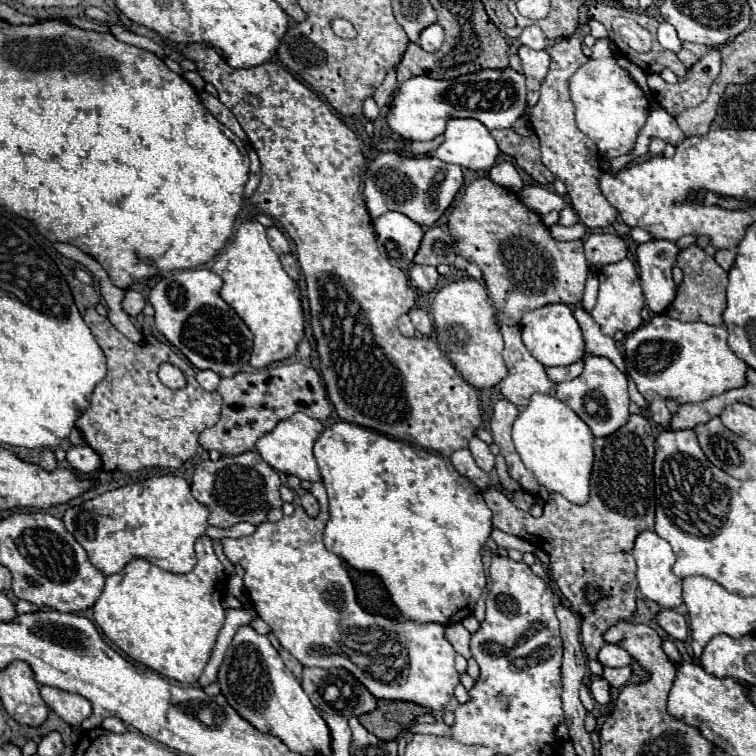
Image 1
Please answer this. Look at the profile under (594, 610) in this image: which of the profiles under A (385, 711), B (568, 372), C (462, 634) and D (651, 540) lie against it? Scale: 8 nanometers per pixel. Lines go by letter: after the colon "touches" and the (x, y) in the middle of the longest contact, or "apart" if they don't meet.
A: apart
B: apart
C: apart
D: touches (634, 559)

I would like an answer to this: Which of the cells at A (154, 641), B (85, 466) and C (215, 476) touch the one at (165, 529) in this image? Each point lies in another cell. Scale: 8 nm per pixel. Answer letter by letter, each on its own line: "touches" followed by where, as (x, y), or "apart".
A: touches (158, 565)
B: apart
C: touches (199, 502)

